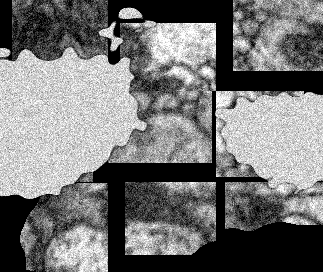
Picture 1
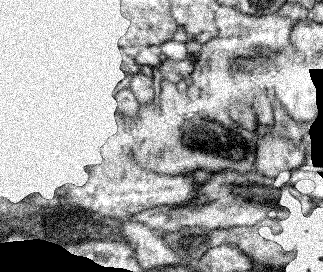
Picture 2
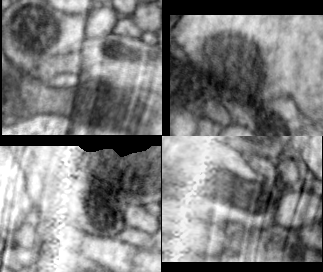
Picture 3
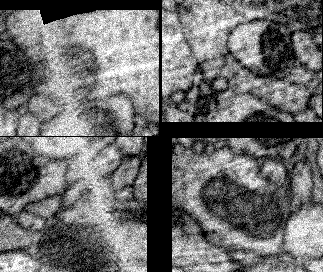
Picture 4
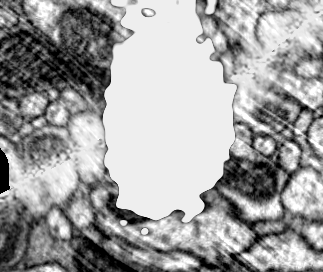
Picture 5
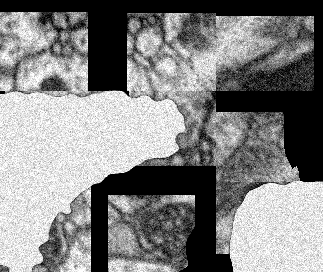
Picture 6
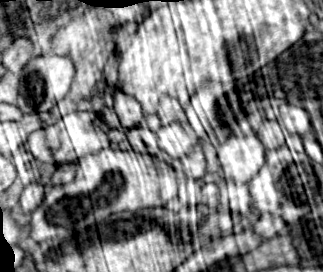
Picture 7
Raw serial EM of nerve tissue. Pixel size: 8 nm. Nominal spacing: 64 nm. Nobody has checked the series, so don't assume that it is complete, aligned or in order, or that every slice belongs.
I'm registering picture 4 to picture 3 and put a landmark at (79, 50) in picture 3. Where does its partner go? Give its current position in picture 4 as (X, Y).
(55, 194)

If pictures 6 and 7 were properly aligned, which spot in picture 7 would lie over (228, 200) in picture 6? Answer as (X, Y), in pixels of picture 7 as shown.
(76, 235)

